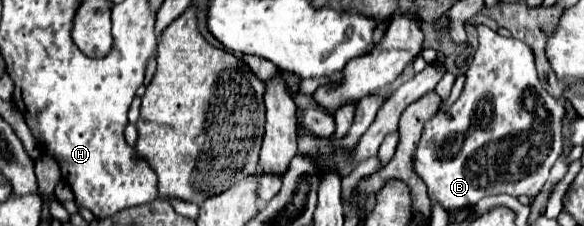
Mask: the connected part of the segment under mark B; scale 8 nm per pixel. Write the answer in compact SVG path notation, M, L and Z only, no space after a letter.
M477 24L479 48L465 72L465 88L447 112L437 112L423 128L415 152L415 172L425 180L431 204L439 200L445 210L471 208L485 196L539 194L549 170L563 152L561 118L563 104L553 100L541 86L535 70L533 50L515 38L503 38L495 30Z

